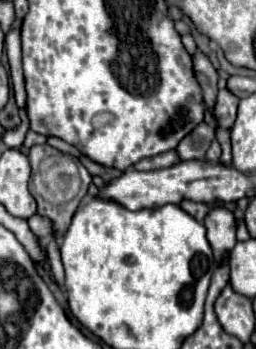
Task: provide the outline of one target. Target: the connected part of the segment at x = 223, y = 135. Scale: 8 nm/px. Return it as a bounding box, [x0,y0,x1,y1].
[216,125,230,165]

